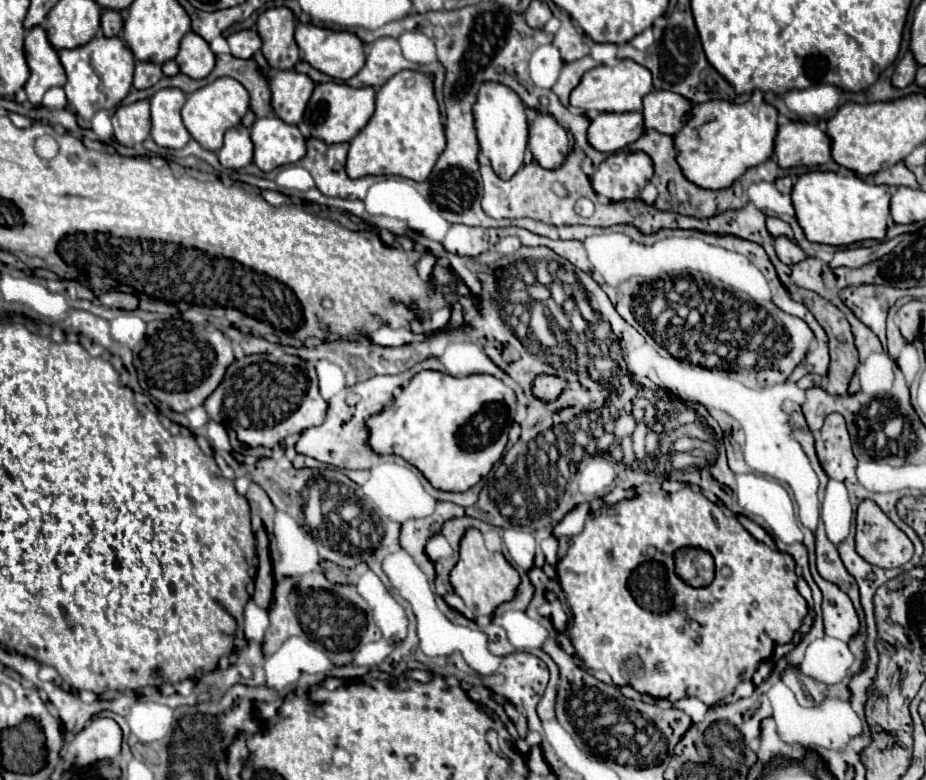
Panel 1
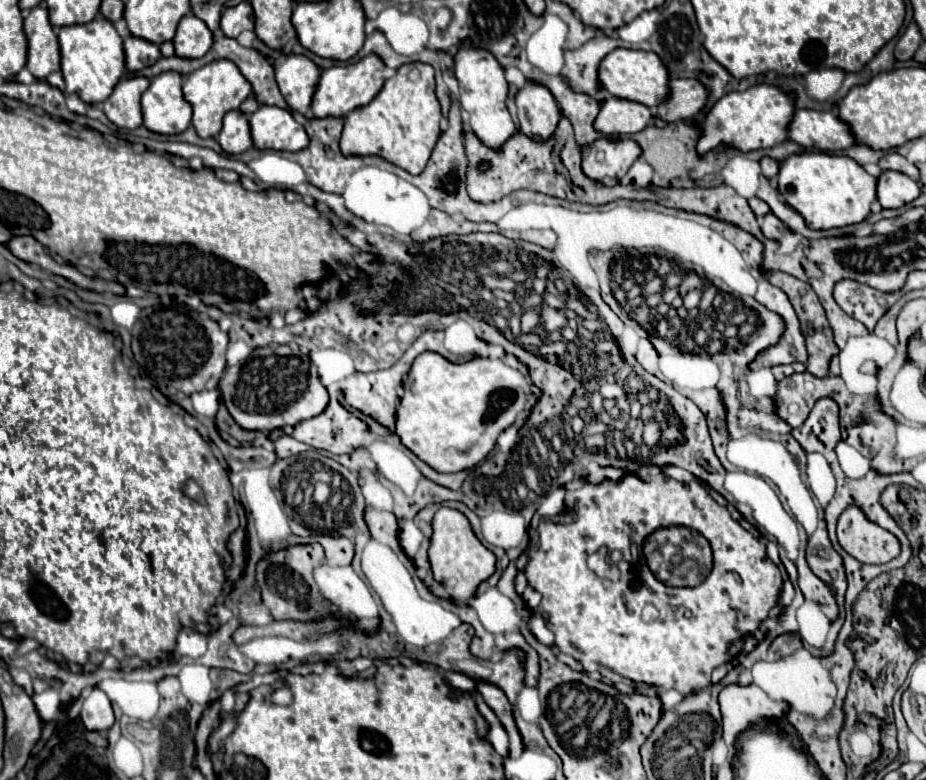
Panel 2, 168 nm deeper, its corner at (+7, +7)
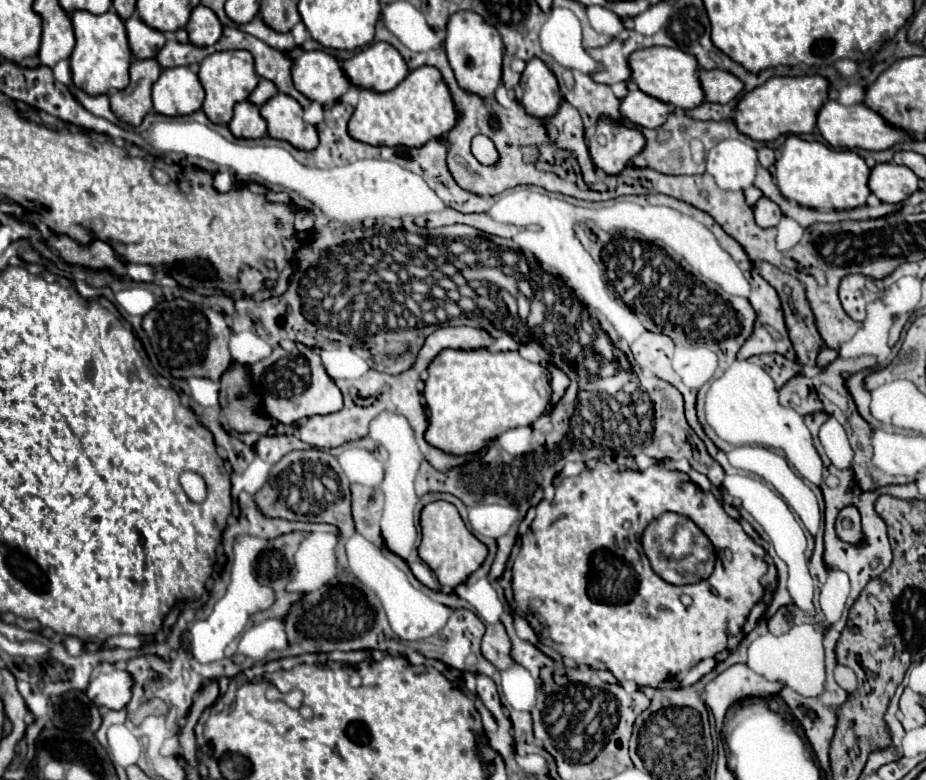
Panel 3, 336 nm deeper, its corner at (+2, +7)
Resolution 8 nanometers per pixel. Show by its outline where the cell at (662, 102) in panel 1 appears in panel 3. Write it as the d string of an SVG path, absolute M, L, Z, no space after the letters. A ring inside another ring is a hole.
M700 70L700 86L704 90L704 100L712 104L728 104L742 92L742 82L724 70Z

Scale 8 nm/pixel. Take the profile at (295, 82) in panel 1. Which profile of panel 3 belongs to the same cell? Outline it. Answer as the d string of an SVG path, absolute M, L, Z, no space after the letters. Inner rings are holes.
M304 52L292 62L292 82L308 100L330 108L352 84L344 76L340 62L326 52Z

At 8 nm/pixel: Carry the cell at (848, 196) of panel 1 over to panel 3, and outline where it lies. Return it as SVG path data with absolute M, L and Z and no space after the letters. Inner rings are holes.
M798 136L786 138L774 172L776 184L786 198L814 210L848 210L864 206L870 196L868 176L870 168L856 152L832 150L822 142L806 142Z

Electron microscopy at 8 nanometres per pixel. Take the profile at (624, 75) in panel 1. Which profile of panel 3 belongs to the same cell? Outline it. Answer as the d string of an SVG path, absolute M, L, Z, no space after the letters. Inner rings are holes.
M662 46L642 48L630 54L628 66L630 66L630 82L634 82L638 90L642 90L644 94L656 100L664 100L664 104L668 106L678 106L686 110L686 108L694 108L704 102L704 92L698 80L696 58L682 50L662 48Z

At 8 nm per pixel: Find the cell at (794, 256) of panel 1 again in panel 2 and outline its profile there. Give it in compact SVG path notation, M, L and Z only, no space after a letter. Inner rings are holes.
M769 212L769 214L765 214L765 216L761 218L761 232L763 232L765 238L779 240L779 238L783 236L785 230L787 230L785 224L783 224L783 222L773 214L773 212Z

